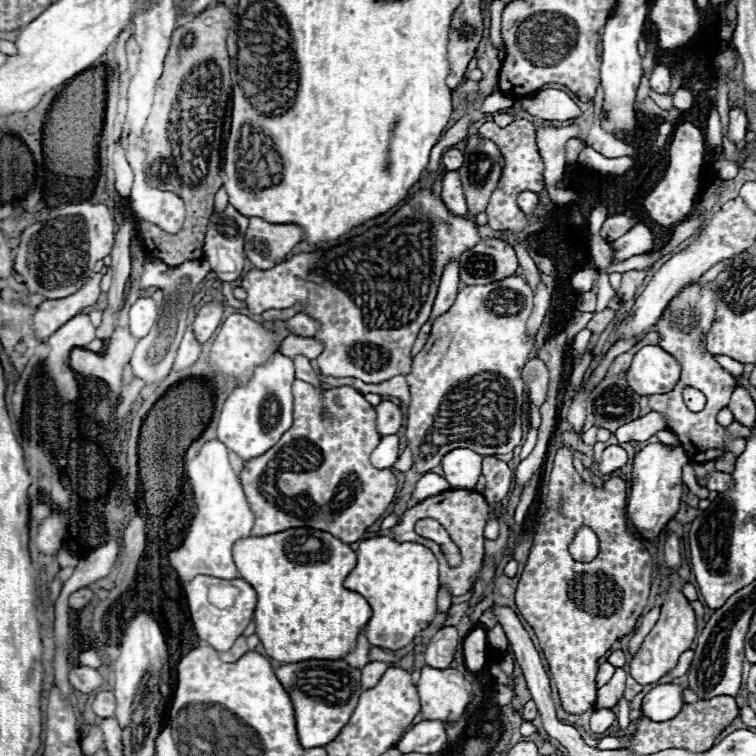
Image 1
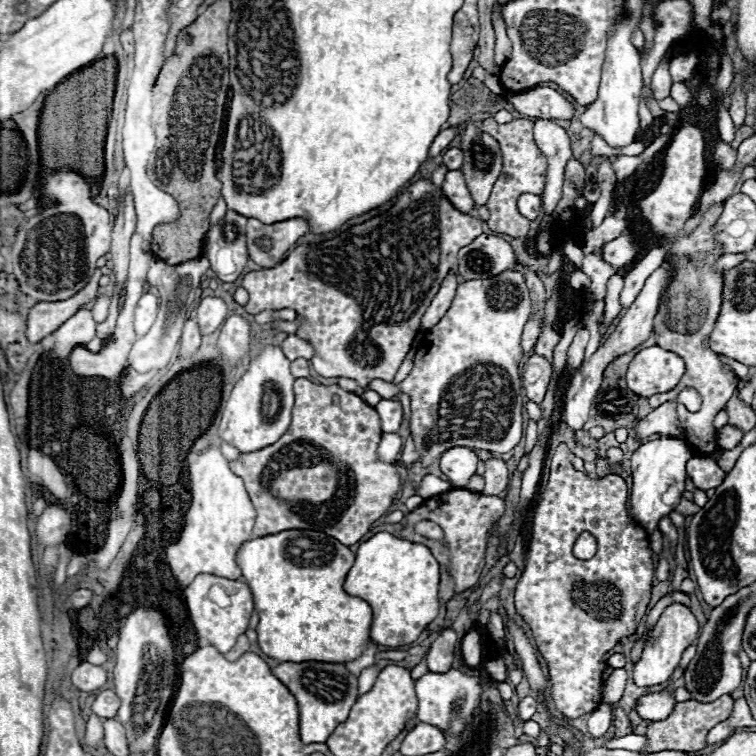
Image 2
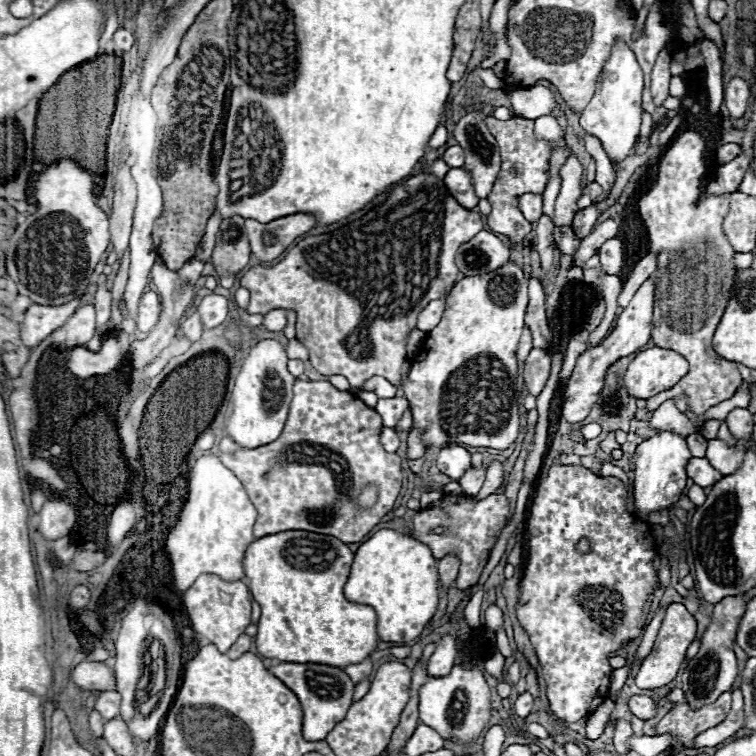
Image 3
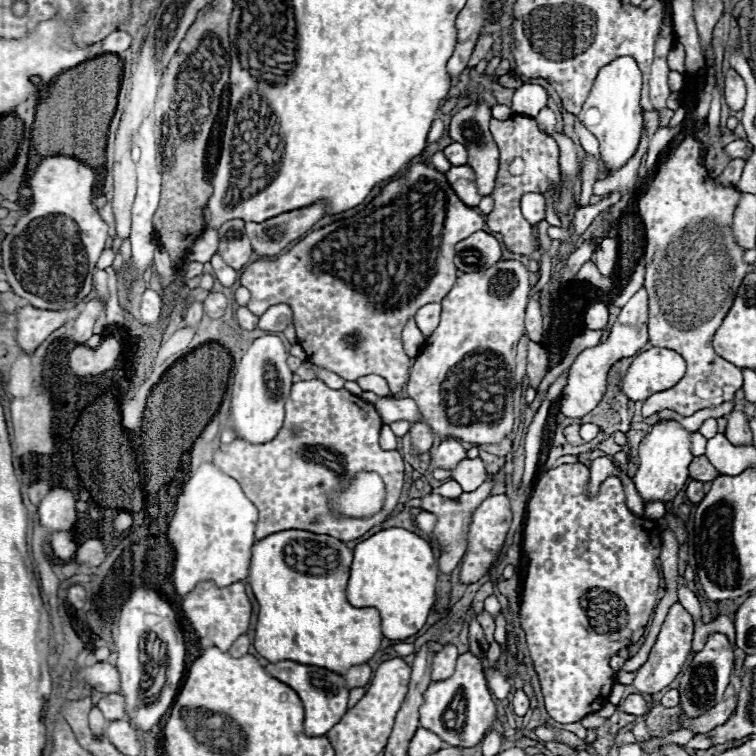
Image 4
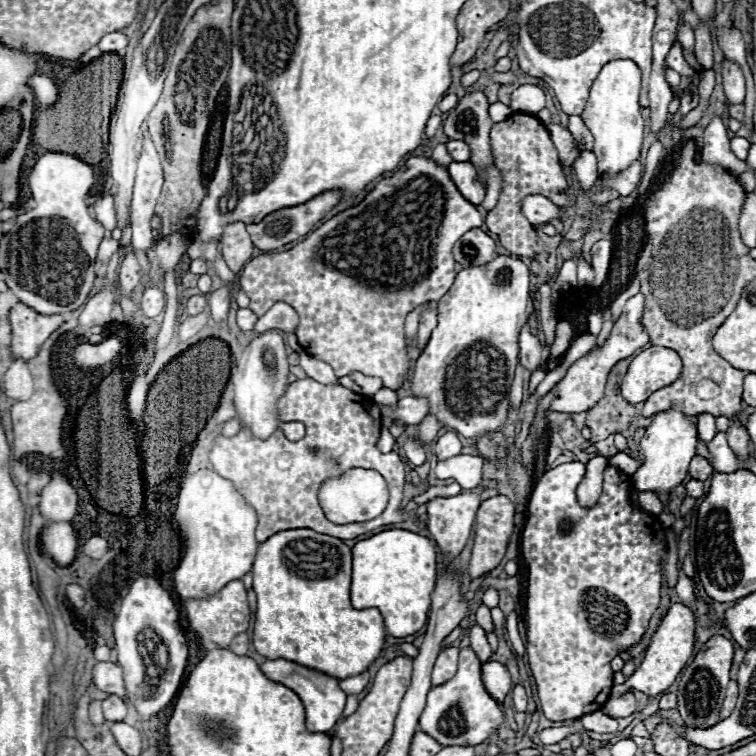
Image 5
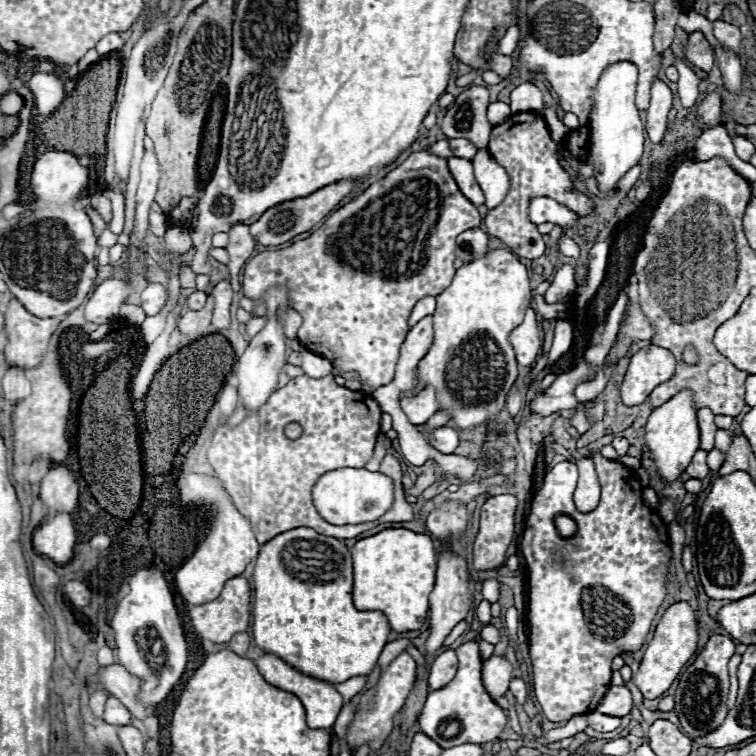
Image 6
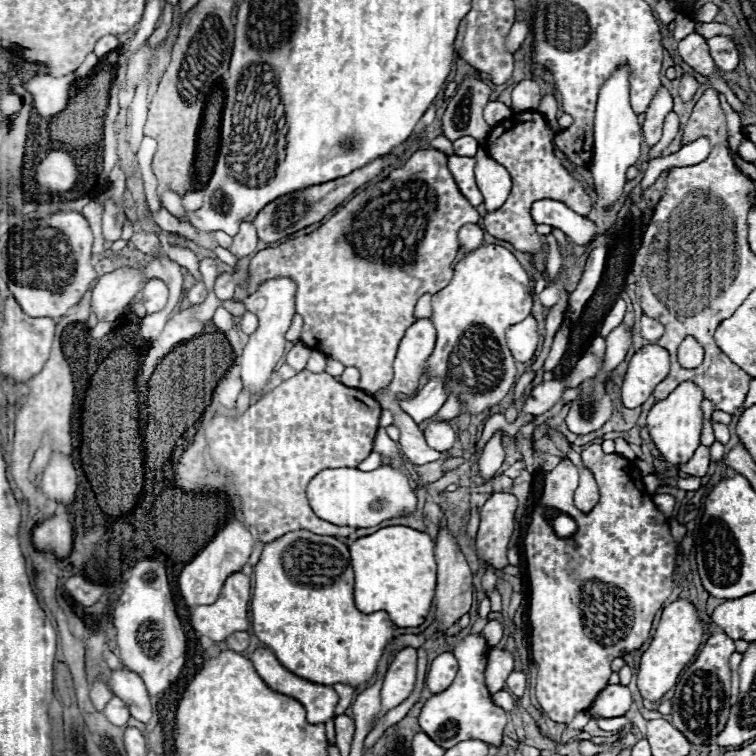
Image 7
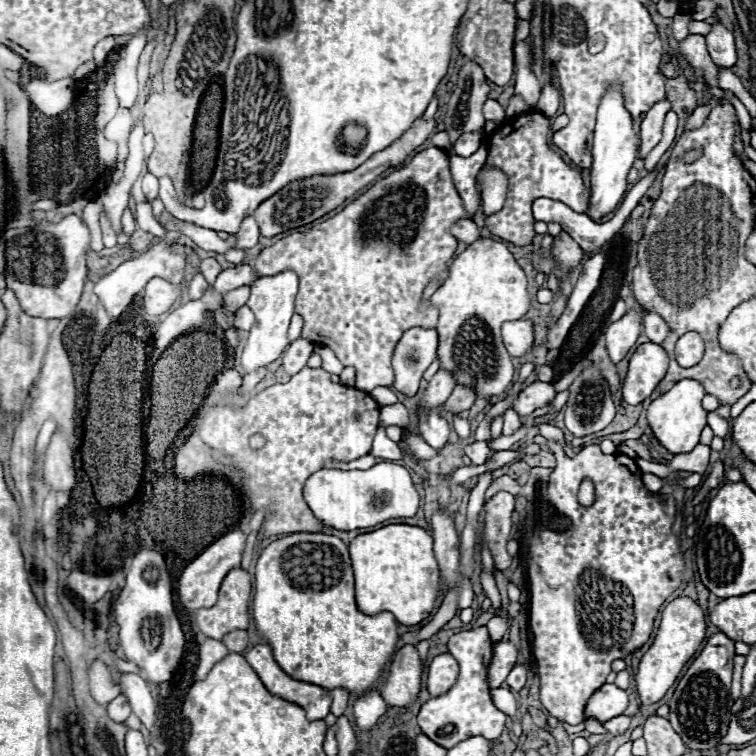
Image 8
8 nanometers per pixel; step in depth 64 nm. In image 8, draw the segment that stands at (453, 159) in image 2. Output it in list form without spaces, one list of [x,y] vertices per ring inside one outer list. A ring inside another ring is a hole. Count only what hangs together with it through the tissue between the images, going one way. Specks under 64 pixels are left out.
[[[462,134],[456,142],[454,142],[454,150],[458,156],[472,156],[482,144],[482,136],[480,134]]]

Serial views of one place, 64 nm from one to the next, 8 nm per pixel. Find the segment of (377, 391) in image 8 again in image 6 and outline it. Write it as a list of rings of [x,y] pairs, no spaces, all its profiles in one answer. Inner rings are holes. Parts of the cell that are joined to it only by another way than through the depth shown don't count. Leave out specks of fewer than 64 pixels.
[[[426,388],[412,398],[400,400],[400,406],[412,424],[424,424],[438,410],[438,400],[434,390]]]

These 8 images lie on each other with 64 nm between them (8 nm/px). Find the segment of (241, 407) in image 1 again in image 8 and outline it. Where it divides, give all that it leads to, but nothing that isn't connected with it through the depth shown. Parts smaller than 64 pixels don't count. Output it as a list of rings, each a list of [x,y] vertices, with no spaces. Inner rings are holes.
[[[286,270],[286,272],[280,272],[276,276],[258,278],[250,286],[250,290],[252,292],[250,292],[250,298],[248,298],[246,306],[254,312],[256,324],[250,330],[248,342],[246,342],[244,352],[242,352],[244,374],[252,374],[258,368],[268,368],[286,350],[286,346],[288,346],[286,332],[288,332],[288,326],[290,326],[290,318],[294,314],[294,296],[298,292],[298,276],[290,270]]]

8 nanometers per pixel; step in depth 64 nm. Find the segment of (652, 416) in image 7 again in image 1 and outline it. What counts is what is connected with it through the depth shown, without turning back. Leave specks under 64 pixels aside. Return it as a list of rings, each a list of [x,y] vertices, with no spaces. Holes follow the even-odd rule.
[[[648,444],[634,458],[632,490],[628,498],[628,518],[642,538],[656,538],[664,526],[674,518],[682,496],[682,466],[690,462],[680,446]]]

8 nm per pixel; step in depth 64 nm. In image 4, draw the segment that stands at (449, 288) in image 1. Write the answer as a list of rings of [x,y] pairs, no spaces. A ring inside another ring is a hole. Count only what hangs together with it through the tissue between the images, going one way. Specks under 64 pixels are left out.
[[[430,302],[422,306],[416,314],[416,324],[424,336],[430,336],[430,332],[434,332],[434,328],[438,326],[438,320],[440,320],[440,302]]]

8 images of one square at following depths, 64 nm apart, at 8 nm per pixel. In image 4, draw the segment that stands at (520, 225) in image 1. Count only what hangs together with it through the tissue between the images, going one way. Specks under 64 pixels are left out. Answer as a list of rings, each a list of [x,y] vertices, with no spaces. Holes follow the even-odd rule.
[[[512,116],[508,120],[490,120],[490,132],[500,148],[500,170],[492,192],[494,210],[488,214],[486,224],[492,232],[504,236],[504,244],[510,252],[530,254],[534,250],[532,226],[520,212],[520,196],[526,192],[548,192],[550,186],[560,188],[558,168],[558,144],[552,136],[538,130],[536,122],[526,116]]]

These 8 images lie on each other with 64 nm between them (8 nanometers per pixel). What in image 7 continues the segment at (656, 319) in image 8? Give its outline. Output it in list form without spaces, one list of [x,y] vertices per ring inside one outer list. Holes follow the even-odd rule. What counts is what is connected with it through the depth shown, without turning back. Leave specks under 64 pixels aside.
[[[640,316],[640,320],[634,324],[634,332],[636,332],[638,336],[654,342],[654,340],[658,340],[658,336],[662,336],[664,328],[662,328],[662,324],[656,324],[652,318]]]

